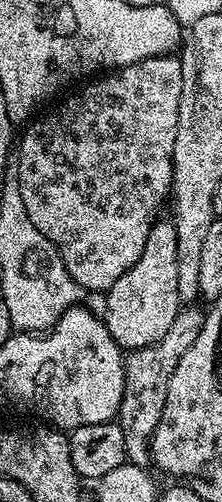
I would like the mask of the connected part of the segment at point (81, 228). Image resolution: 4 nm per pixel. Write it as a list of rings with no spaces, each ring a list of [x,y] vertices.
[[[174,54],[158,55],[149,57],[145,61],[137,61],[128,67],[118,68],[117,73],[107,73],[102,77],[92,78],[88,83],[91,83],[88,87],[83,87],[76,95],[69,96],[60,107],[53,108],[48,115],[40,114],[26,128],[28,131],[24,133],[23,140],[20,143],[18,140],[17,143],[17,159],[19,155],[17,178],[21,198],[25,200],[25,209],[29,213],[29,221],[33,221],[33,225],[37,225],[37,229],[41,229],[41,233],[45,233],[49,241],[53,241],[53,245],[59,250],[65,269],[69,269],[69,277],[73,277],[73,281],[77,281],[77,285],[81,285],[88,293],[92,291],[105,293],[114,285],[117,277],[121,277],[121,273],[128,271],[141,257],[141,249],[145,249],[145,241],[153,225],[160,218],[159,210],[162,209],[166,199],[168,202],[171,195],[173,141],[177,141],[177,117],[181,105],[183,64]]]

